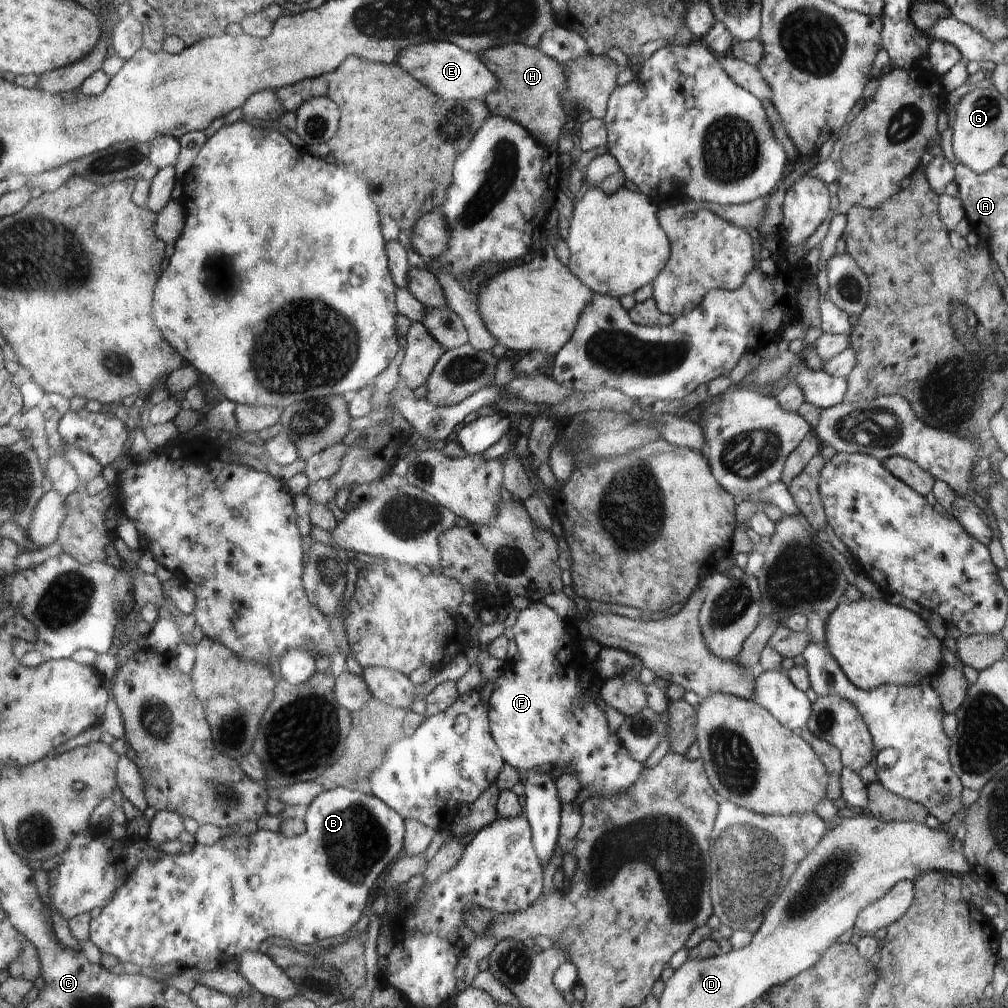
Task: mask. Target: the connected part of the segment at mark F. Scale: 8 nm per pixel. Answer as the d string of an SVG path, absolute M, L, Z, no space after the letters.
M536 601L527 609L519 612L516 624L513 626L514 640L516 641L518 647L518 654L514 659L504 660L505 663L504 666L502 666L502 672L495 680L493 692L489 700L489 715L493 739L497 740L498 748L501 748L502 756L505 757L505 761L520 773L540 769L542 767L547 767L552 770L552 768L561 768L561 766L564 767L566 772L568 770L567 767L572 766L572 768L576 770L574 774L577 776L577 781L580 781L582 790L588 786L590 796L610 796L611 794L625 791L630 784L633 784L643 771L642 764L635 761L633 757L629 755L629 752L626 750L625 745L622 744L622 741L619 739L617 734L612 736L612 732L608 730L606 716L600 712L598 705L590 699L588 692L589 688L586 689L584 697L580 696L580 686L578 686L578 684L580 684L580 674L586 670L586 666L590 664L590 661L586 659L586 654L582 651L582 640L574 636L572 632L568 632L566 627L568 626L564 626L564 624L562 624L562 618L560 618L560 616L558 616L558 614L556 614L556 612L554 612L554 610L552 610L549 606L546 606L543 601Z

